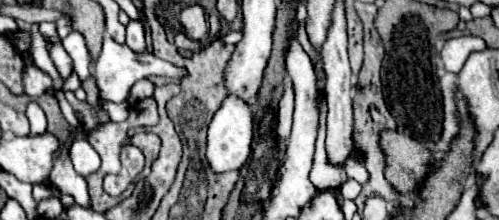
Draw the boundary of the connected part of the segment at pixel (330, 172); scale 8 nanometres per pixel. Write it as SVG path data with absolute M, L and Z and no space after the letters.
M324 98L324 100L322 100L322 108L320 110L319 129L316 139L313 167L309 174L311 182L320 190L328 187L340 188L342 183L344 183L347 179L347 175L343 167L332 166L328 162L325 150L326 116L327 101L326 98Z

